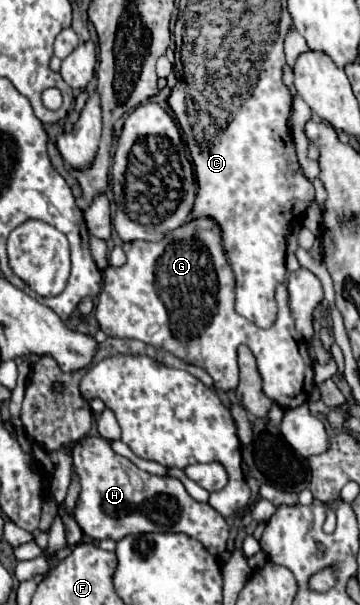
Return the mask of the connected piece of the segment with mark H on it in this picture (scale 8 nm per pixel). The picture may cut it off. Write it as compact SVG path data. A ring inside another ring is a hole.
M88 436L85 444L72 451L73 470L79 476L81 492L75 506L75 520L93 540L121 540L127 534L143 532L183 532L203 544L211 556L219 556L227 548L229 524L211 508L193 500L179 478L155 476L139 470L131 460L115 454L109 440Z

